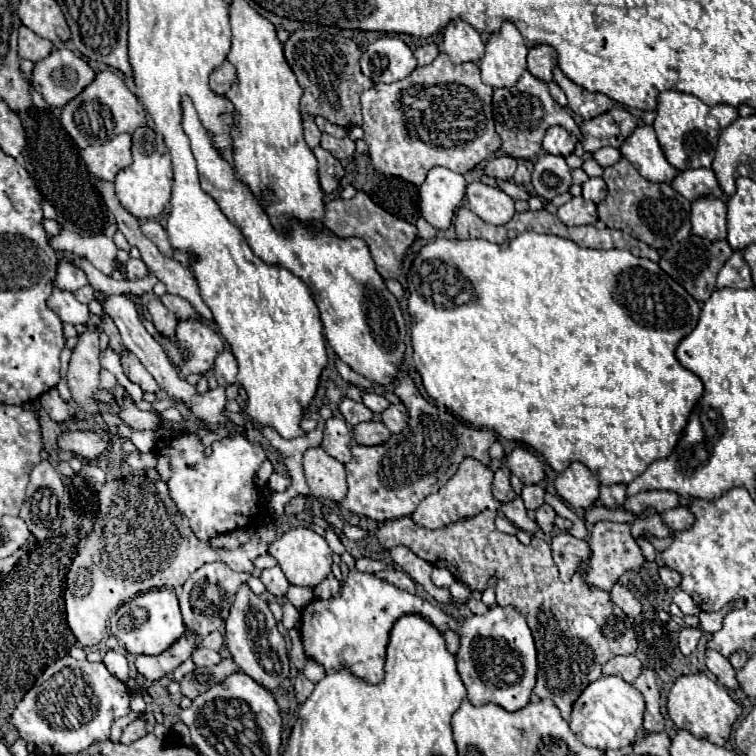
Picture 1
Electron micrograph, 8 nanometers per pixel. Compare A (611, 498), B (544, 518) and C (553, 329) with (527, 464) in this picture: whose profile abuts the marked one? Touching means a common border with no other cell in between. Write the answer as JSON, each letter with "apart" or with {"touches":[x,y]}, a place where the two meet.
{"A":"apart","B":"apart","C":{"touches":[534,451]}}

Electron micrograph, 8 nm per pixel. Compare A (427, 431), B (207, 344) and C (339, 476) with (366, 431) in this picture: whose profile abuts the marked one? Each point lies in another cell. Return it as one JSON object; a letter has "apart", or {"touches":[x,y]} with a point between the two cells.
{"A":{"touches":[372,445]},"B":"apart","C":"apart"}

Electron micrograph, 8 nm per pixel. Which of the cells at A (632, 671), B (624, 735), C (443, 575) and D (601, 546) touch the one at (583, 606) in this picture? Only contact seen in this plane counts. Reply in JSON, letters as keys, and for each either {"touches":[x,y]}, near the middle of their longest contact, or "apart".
{"A":{"touches":[614,657]},"B":{"touches":[581,693]},"C":{"touches":[446,569]},"D":{"touches":[589,586]}}

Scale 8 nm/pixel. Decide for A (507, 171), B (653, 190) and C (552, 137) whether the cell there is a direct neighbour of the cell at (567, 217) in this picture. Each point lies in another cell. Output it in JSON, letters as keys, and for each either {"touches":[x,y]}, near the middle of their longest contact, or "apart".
{"A":"apart","B":{"touches":[596,212]},"C":"apart"}

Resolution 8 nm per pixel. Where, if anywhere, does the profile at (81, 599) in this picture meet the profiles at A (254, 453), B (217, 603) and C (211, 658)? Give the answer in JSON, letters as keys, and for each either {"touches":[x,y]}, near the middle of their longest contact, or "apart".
{"A":{"touches":[183,515]},"B":{"touches":[213,561]},"C":"apart"}

